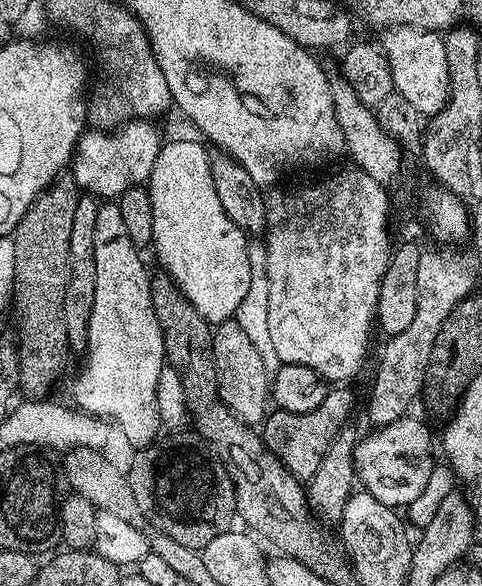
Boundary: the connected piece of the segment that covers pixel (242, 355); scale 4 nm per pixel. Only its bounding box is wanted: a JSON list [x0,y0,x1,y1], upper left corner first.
[213,321,271,424]

